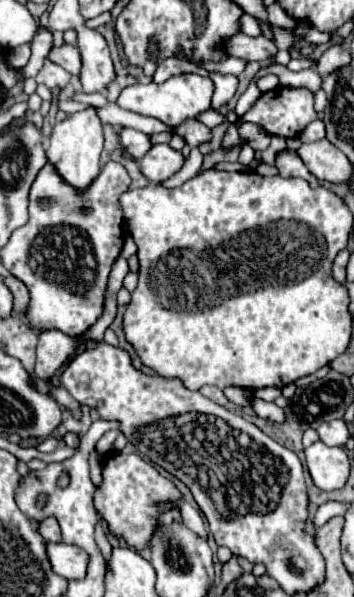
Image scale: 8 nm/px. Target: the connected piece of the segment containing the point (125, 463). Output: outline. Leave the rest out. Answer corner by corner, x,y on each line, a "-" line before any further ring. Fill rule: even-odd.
136,452
108,456
102,468
102,476
104,476
102,486
96,490
96,496
94,496
96,510
108,522
112,534
116,538
124,538
130,548
140,550
148,546
148,540
152,538
158,518
166,524
180,520
180,512
176,508
164,512
162,504
168,500
172,502
180,500
182,494
170,480
160,476
156,468
150,462
142,460

